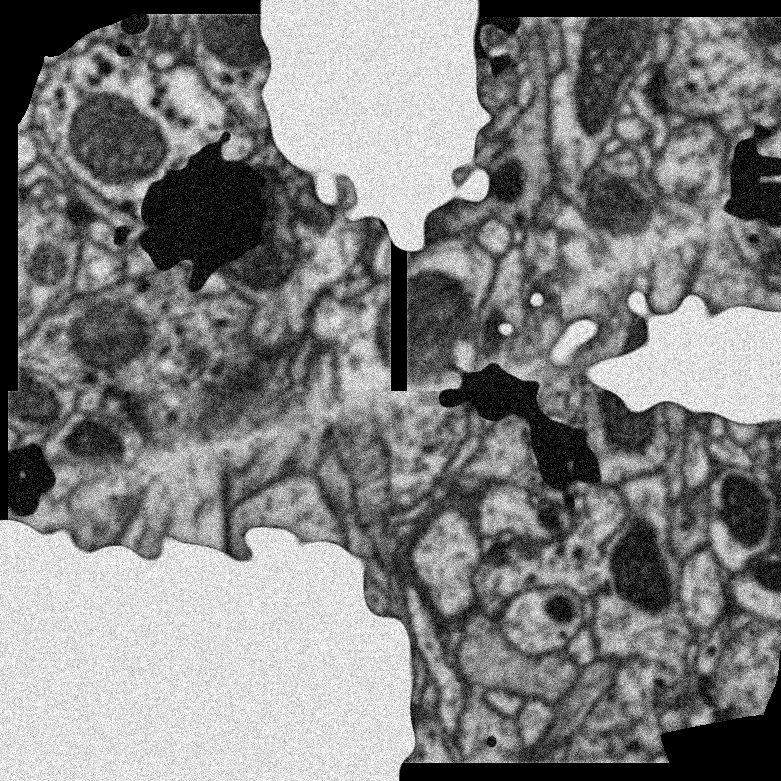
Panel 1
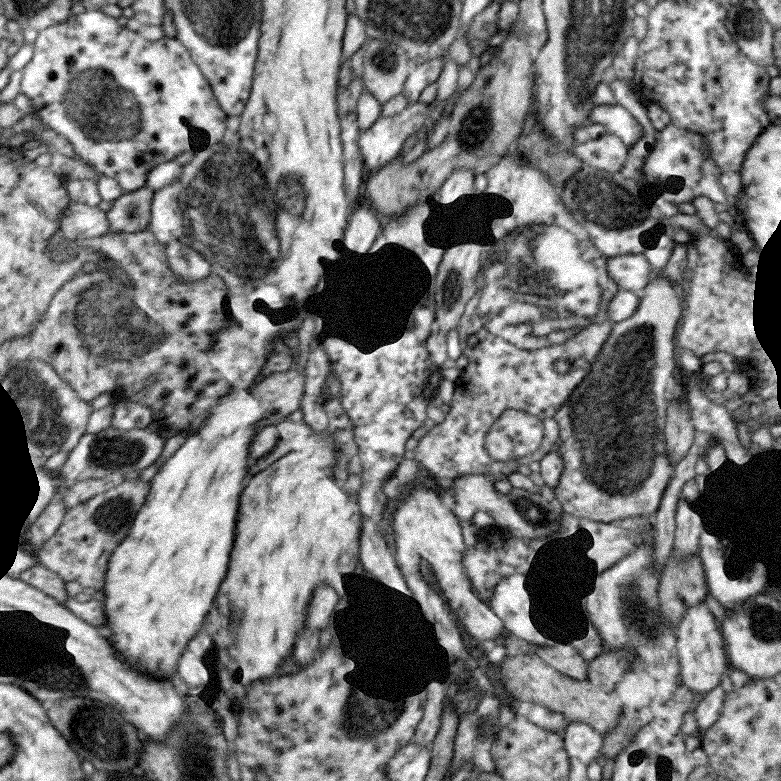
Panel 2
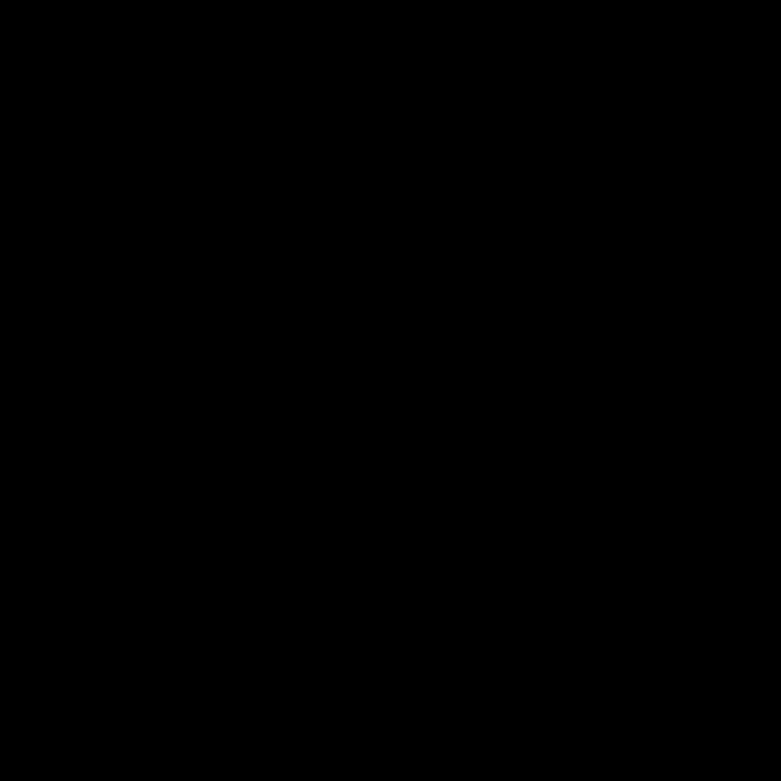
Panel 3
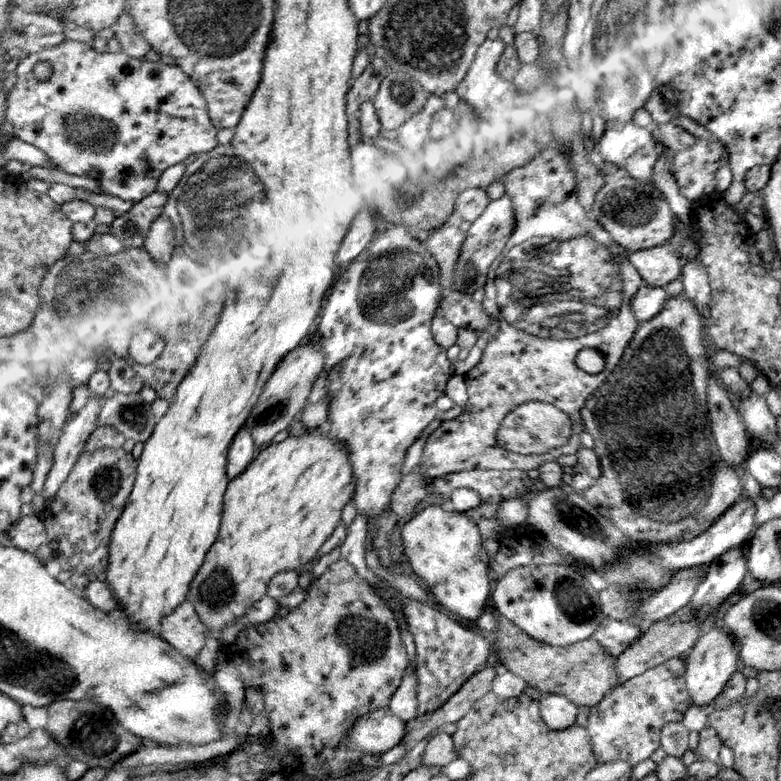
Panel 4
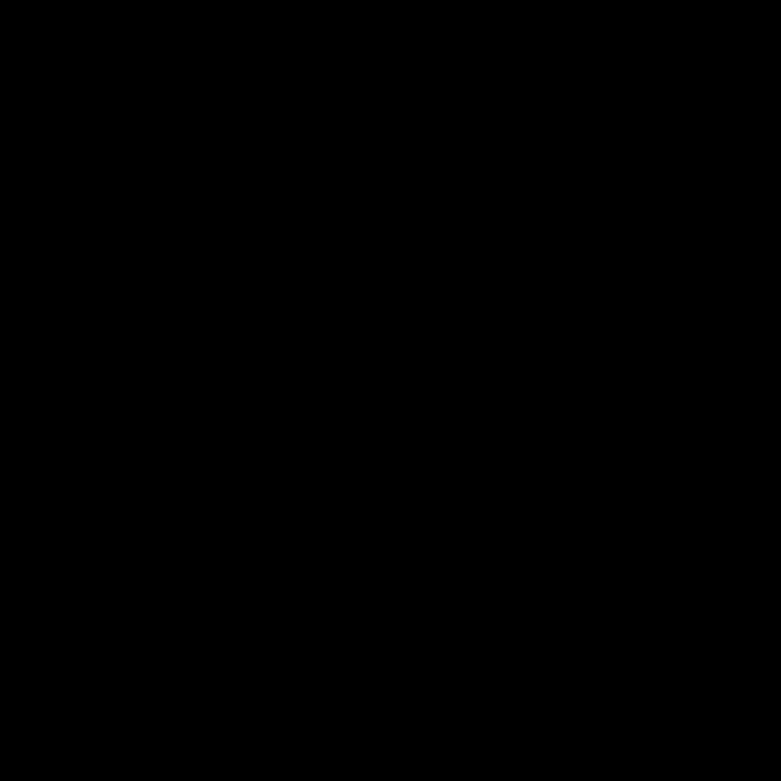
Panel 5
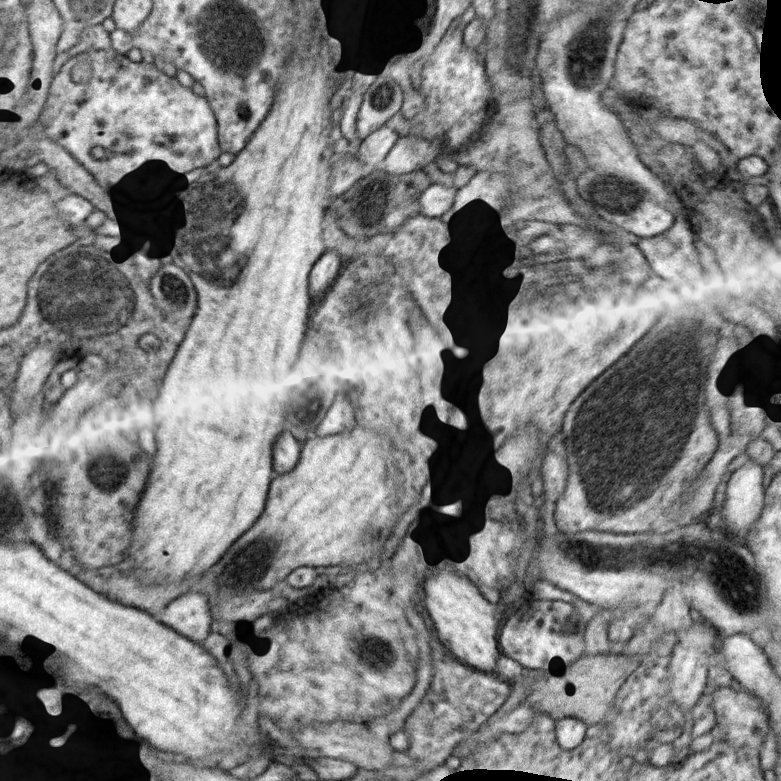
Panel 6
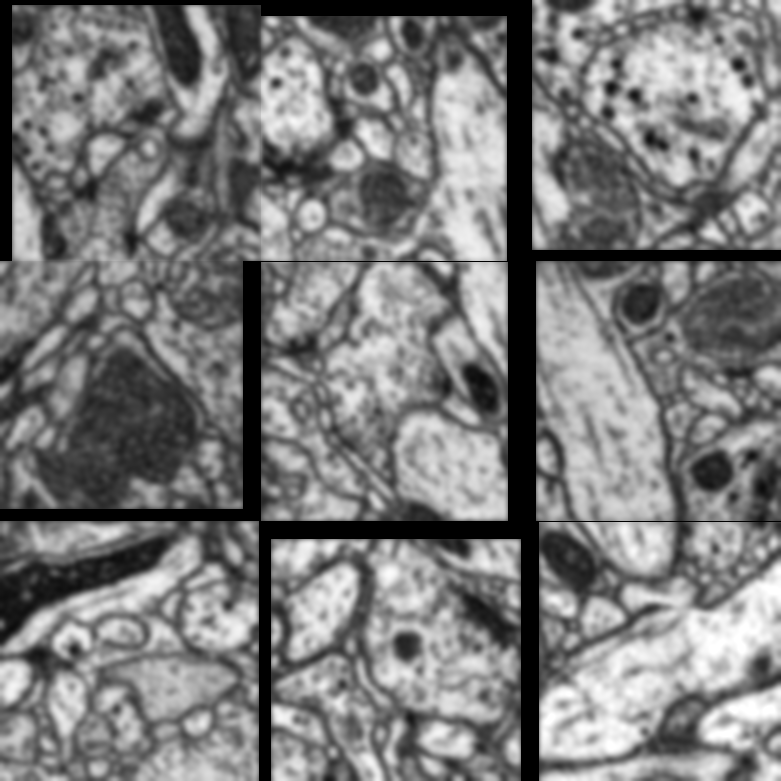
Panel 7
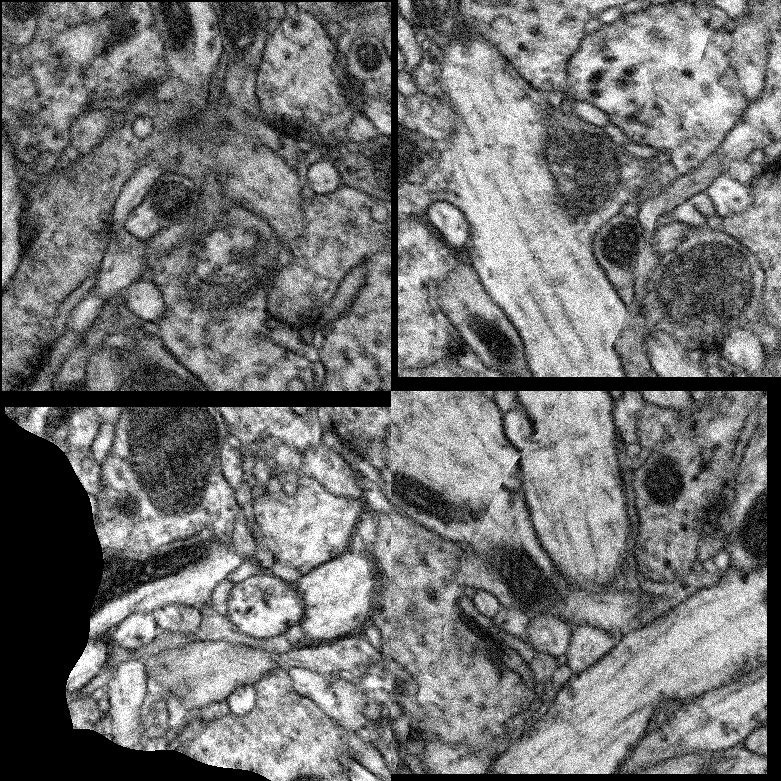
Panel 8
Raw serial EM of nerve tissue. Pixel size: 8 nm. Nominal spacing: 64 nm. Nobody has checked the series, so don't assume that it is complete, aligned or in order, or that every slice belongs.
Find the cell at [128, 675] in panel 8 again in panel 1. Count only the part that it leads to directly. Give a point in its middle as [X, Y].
[703, 596]

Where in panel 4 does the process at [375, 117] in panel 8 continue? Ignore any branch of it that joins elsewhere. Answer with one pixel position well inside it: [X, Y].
[413, 135]

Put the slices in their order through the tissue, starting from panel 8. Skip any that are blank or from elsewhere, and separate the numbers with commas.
8, 7, 6, 4, 2, 1

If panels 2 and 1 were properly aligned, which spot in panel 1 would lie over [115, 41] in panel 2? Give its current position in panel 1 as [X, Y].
[127, 71]

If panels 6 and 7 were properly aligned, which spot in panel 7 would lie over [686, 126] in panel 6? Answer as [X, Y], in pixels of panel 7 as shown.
[109, 140]

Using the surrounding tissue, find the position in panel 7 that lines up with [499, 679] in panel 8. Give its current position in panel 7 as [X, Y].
[499, 651]

